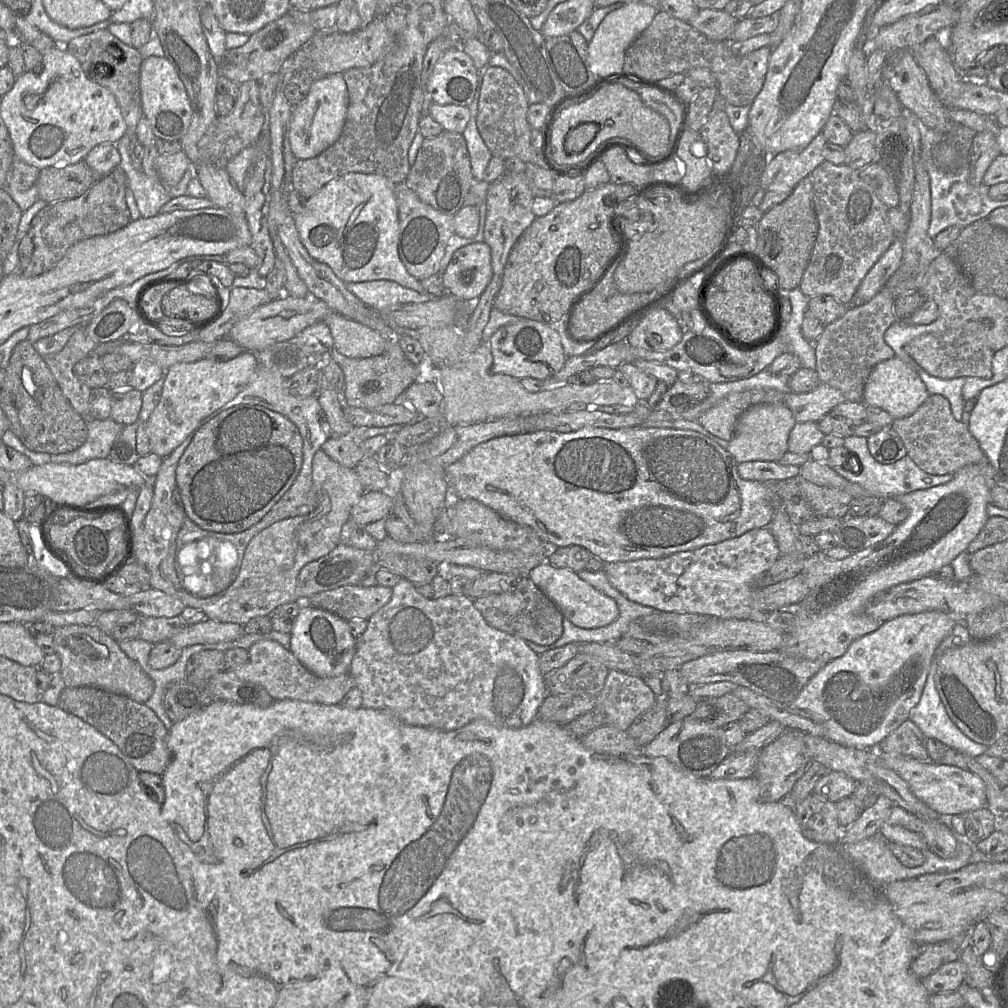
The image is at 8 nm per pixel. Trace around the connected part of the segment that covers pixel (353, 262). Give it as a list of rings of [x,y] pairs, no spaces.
[[[359,172],[344,174],[329,181],[308,198],[304,210],[294,215],[294,221],[299,238],[309,255],[328,265],[344,283],[390,280],[418,293],[425,293],[421,281],[408,273],[399,256],[400,227],[395,185],[383,175]]]

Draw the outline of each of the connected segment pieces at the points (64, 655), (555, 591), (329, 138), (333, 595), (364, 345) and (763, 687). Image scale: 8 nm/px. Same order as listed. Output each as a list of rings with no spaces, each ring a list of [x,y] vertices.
[[[70,625],[55,628],[52,637],[55,654],[61,660],[60,675],[67,687],[95,687],[143,704],[153,695],[154,681],[122,651],[110,633],[96,625]]]
[[[545,561],[534,567],[529,577],[558,607],[563,616],[577,627],[584,629],[604,627],[613,623],[619,616],[615,600],[596,590],[571,570],[556,568]]]
[[[343,73],[316,76],[308,95],[293,108],[289,130],[289,140],[296,159],[318,156],[334,144],[344,127],[349,95]]]
[[[362,584],[346,585],[333,590],[327,590],[327,591],[316,593],[310,596],[307,600],[303,600],[303,601],[307,601],[307,603],[312,607],[320,608],[328,612],[334,613],[347,621],[351,621],[351,620],[368,621],[369,618],[374,613],[376,613],[380,608],[382,608],[390,601],[393,593],[392,591],[393,591],[392,588],[380,586],[380,585],[375,585],[375,586],[363,586]]]
[[[337,312],[329,313],[323,320],[329,327],[334,349],[355,359],[384,354],[387,349],[384,337],[376,330],[348,319]]]
[[[729,649],[688,661],[679,670],[690,687],[727,681],[746,687],[782,705],[789,706],[811,677],[820,671],[823,666],[824,663],[822,662],[796,658],[781,651],[759,652]]]

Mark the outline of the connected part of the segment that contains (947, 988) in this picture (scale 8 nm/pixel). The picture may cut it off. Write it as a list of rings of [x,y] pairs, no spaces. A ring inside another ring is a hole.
[[[958,958],[943,963],[922,980],[929,994],[953,992],[964,983],[965,966]]]

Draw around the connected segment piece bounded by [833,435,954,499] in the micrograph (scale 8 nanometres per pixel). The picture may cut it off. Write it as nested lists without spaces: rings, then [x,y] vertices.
[[[849,436],[844,438],[844,446],[851,453],[851,459],[844,467],[833,468],[836,473],[852,483],[859,484],[867,495],[879,497],[881,499],[898,497],[918,490],[925,490],[949,482],[954,474],[931,475],[920,469],[914,461],[906,455],[902,459],[892,464],[882,464],[876,461],[869,452],[867,438]]]

